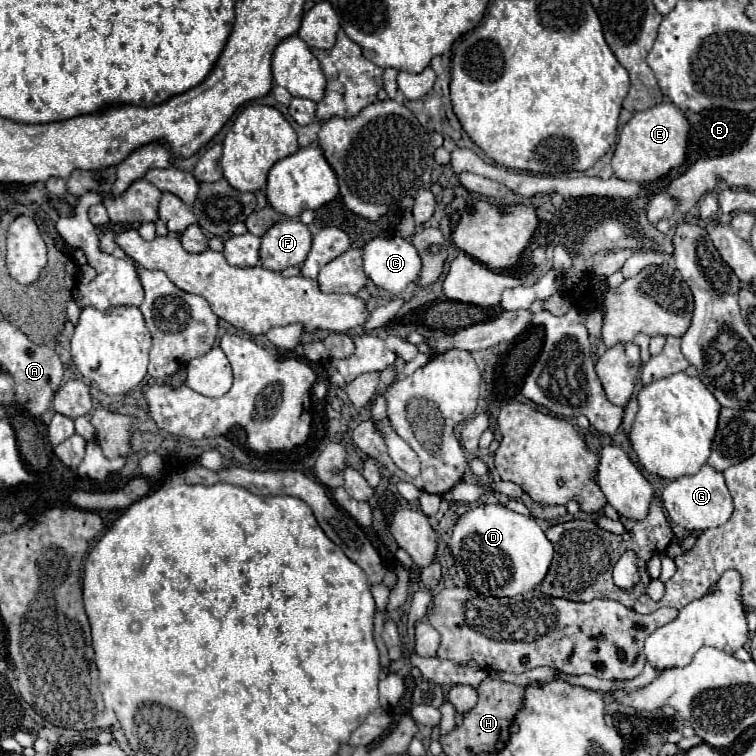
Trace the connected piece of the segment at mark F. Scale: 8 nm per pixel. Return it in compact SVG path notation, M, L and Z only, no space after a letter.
M280 220L264 236L260 246L260 264L282 272L288 266L300 266L312 246L312 232L300 220Z

